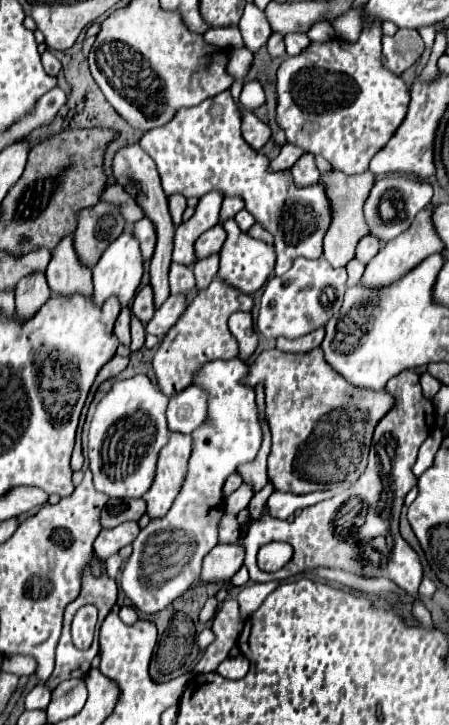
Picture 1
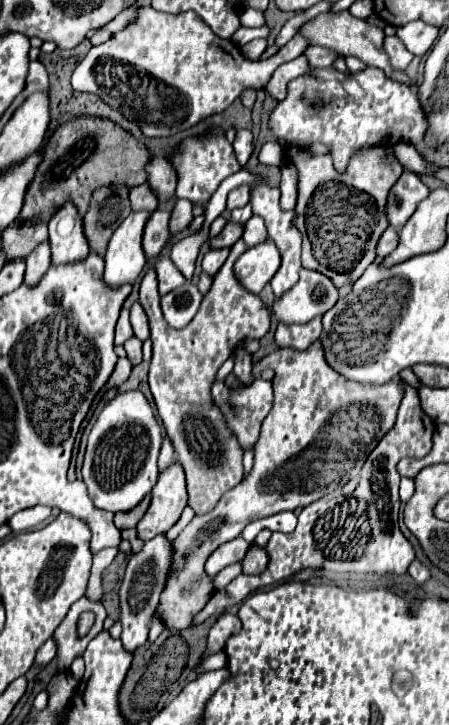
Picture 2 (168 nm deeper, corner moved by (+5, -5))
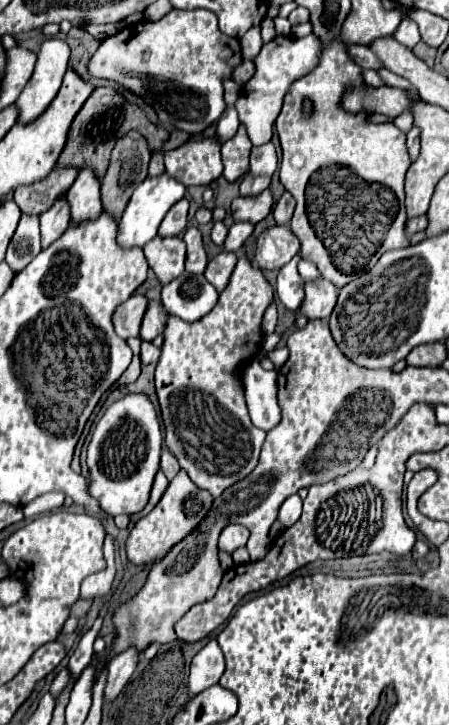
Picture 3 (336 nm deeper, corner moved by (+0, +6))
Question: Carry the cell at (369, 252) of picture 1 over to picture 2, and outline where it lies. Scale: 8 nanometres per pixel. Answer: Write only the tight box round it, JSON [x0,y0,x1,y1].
[378,228,400,260]

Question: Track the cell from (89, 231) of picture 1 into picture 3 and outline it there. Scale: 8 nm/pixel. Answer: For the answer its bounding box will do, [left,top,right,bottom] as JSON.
[101,131,151,221]

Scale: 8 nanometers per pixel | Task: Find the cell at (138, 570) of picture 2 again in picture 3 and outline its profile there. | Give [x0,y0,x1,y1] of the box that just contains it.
[105,649,141,699]

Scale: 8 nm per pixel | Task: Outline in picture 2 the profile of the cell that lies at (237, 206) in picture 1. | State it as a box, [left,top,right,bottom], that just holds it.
[228,186,250,210]

